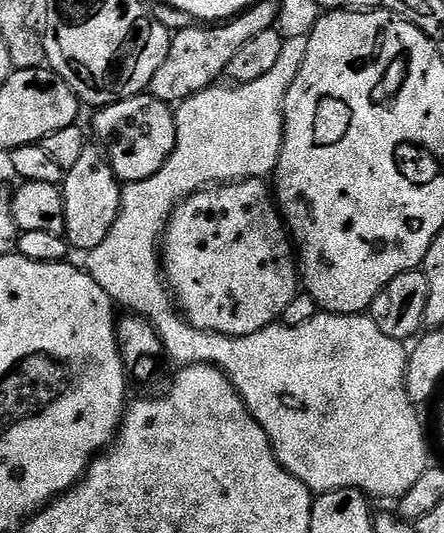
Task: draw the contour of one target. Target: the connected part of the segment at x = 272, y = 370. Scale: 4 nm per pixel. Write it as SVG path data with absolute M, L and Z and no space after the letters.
M308 36L285 39L282 43L280 59L272 67L272 71L268 71L268 75L264 75L260 79L252 79L252 83L247 85L231 84L229 86L230 89L218 89L219 87L201 89L200 92L191 95L187 101L181 102L174 109L176 147L172 151L168 163L164 163L164 167L160 167L160 171L156 171L156 175L152 175L143 181L131 181L123 188L120 215L116 219L116 223L112 223L112 231L108 231L108 235L104 238L104 243L100 243L100 247L91 249L85 254L86 262L84 262L84 268L92 279L96 279L96 283L100 283L100 287L110 296L110 300L114 302L115 306L122 308L123 305L123 310L147 317L154 324L154 330L160 335L160 339L166 348L167 358L171 362L173 360L178 361L177 364L179 366L215 365L215 367L221 369L236 387L236 391L242 397L242 402L248 407L248 411L256 419L256 423L260 423L260 427L264 427L264 431L270 436L270 442L274 448L274 453L278 456L278 462L292 475L296 475L296 479L300 479L300 483L308 486L311 493L321 495L331 493L333 489L361 489L367 495L379 493L382 497L400 499L408 491L412 491L412 487L416 484L416 479L420 479L420 475L424 475L424 471L428 467L428 461L426 461L426 437L422 434L422 421L418 418L419 410L414 402L411 401L409 395L406 394L406 359L408 349L403 342L384 335L384 331L380 331L380 327L376 327L376 323L369 315L347 315L325 311L317 313L308 323L300 323L300 327L288 327L281 323L275 323L269 325L266 329L261 329L252 335L244 335L243 337L229 337L223 333L209 333L187 323L186 318L178 312L172 300L172 294L164 280L164 270L160 260L160 242L165 234L166 224L170 222L170 217L174 214L174 208L177 205L182 204L193 193L201 193L204 189L225 185L231 181L266 179L277 169L278 156L282 150L284 99L288 95L288 87L292 87L296 75L300 75L300 67L304 63L304 55L308 55Z

